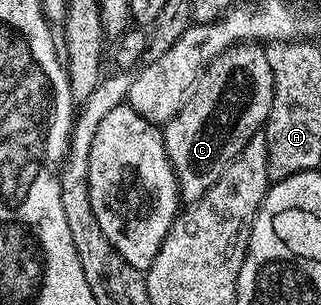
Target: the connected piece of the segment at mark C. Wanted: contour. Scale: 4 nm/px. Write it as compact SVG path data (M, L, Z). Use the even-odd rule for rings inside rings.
M238 42L230 46L225 52L221 52L207 65L203 75L196 82L183 107L162 127L165 152L169 156L169 164L175 173L175 179L179 185L179 197L184 203L196 202L233 164L235 157L249 144L253 135L260 133L267 125L267 117L273 104L273 68L269 68L269 59L265 56L262 45L254 42Z

